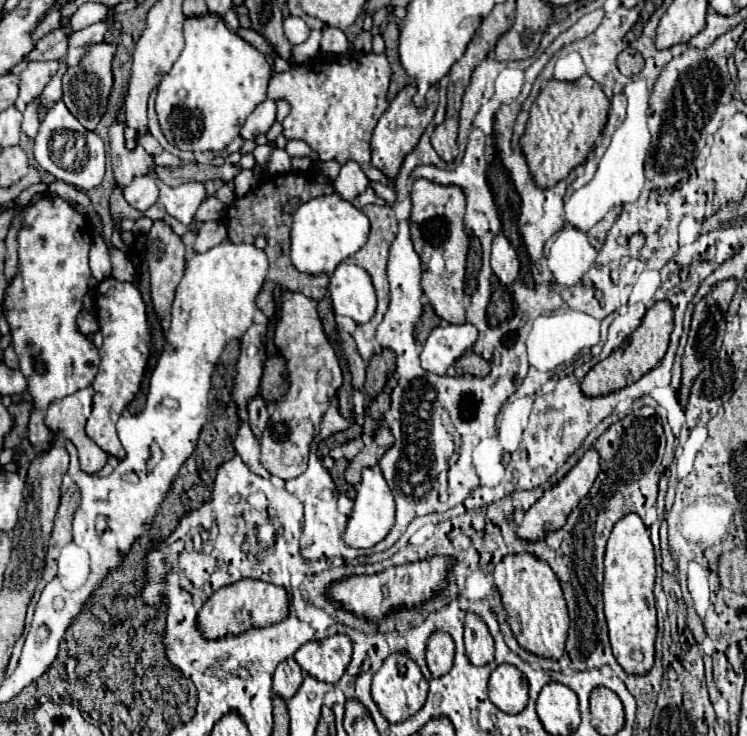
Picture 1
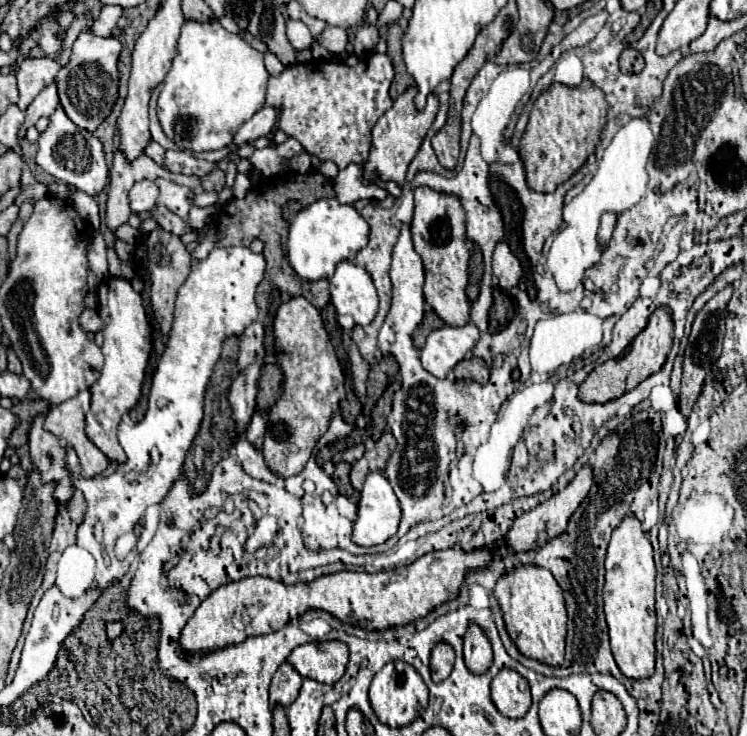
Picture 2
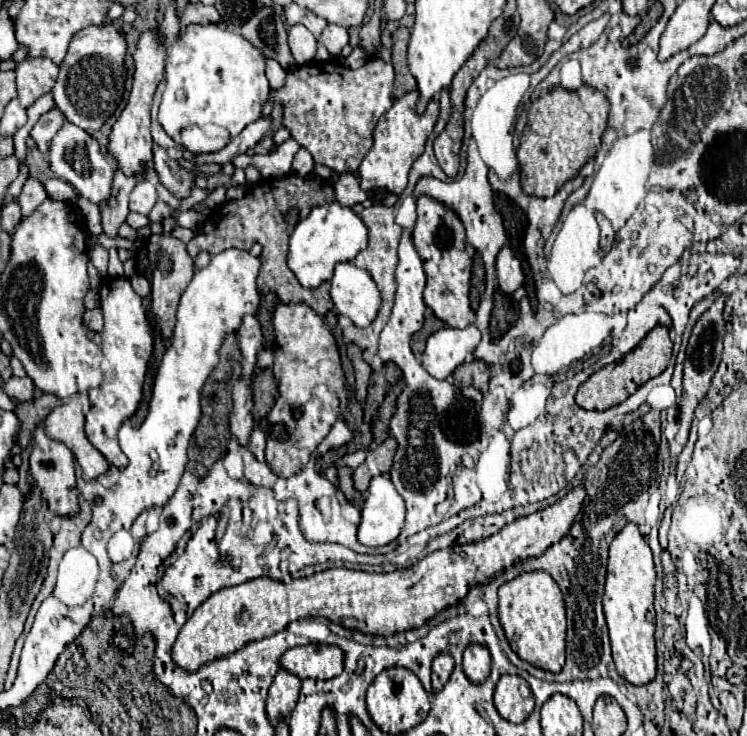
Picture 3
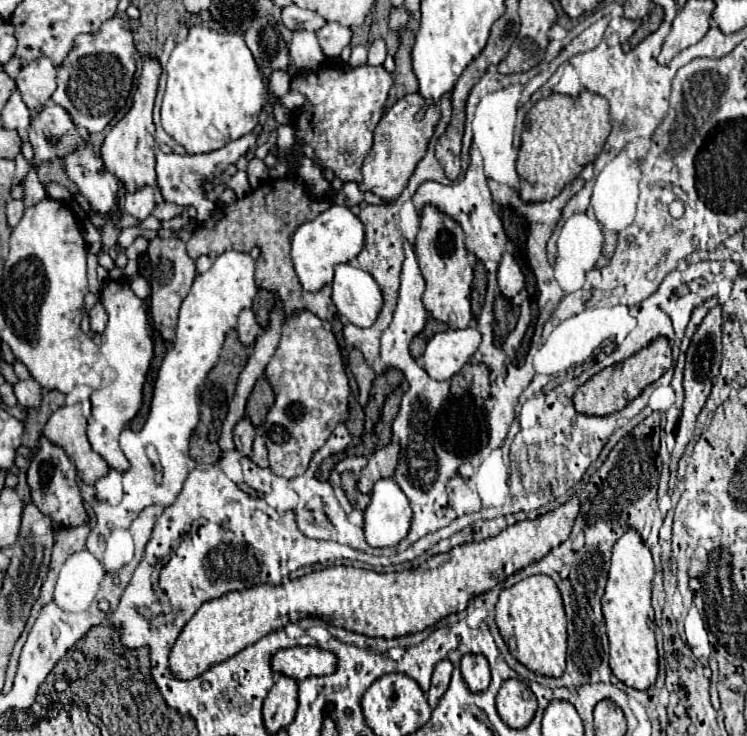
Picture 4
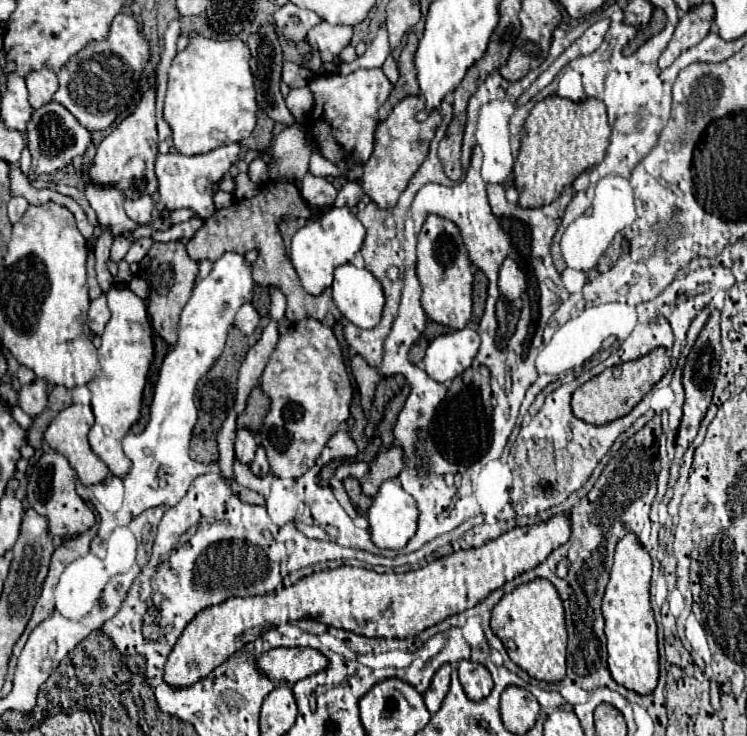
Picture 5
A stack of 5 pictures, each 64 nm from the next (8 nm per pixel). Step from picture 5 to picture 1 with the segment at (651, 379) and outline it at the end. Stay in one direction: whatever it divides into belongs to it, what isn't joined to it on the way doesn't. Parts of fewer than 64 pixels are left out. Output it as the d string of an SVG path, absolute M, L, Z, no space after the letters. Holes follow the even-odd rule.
M662 300L662 302L656 302L648 314L644 316L642 324L638 330L634 330L630 334L630 338L618 348L614 350L606 360L602 360L600 364L596 364L588 374L586 378L582 380L582 394L588 396L588 398L596 398L596 396L606 396L610 392L616 392L616 390L622 390L634 382L638 382L644 374L648 374L650 370L654 370L660 360L664 358L666 350L668 350L668 344L670 344L670 334L672 334L672 328L674 328L674 312L672 312L672 306L668 300Z

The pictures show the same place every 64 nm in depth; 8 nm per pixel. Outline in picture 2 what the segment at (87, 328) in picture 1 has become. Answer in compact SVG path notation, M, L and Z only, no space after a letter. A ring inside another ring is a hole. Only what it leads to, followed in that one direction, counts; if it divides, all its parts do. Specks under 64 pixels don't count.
M86 308L80 316L80 326L86 332L98 332L98 330L102 330L102 318L94 308Z

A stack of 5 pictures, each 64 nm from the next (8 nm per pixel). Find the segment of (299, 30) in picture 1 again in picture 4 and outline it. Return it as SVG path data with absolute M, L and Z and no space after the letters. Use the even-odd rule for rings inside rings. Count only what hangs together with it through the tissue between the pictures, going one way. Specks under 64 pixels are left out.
M308 30L294 32L292 44L290 44L290 56L292 56L292 62L302 70L318 70L326 60L326 56L322 54L316 42L316 34Z

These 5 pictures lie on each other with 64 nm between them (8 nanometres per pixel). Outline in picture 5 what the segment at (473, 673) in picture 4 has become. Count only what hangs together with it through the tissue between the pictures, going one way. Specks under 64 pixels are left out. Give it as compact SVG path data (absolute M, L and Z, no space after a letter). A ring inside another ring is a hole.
M462 660L458 666L458 676L466 696L474 702L482 702L492 692L492 676L482 664Z

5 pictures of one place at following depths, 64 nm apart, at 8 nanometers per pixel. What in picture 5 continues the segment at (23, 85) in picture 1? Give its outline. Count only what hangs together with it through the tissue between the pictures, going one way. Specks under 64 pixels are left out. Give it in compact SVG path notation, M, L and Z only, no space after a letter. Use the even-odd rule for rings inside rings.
M44 68L36 74L30 74L26 78L26 86L28 86L28 92L30 92L30 106L40 108L40 106L52 102L52 96L58 90L58 78L52 70Z

